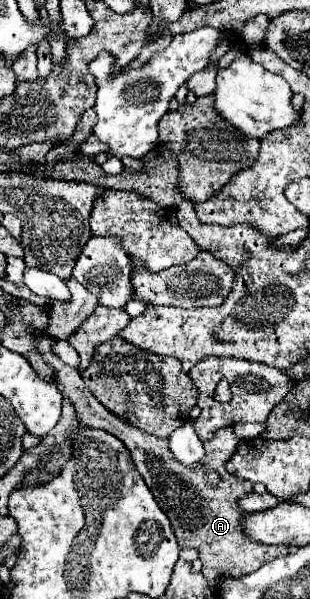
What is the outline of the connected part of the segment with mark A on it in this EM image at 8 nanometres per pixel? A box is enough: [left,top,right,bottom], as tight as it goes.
[37,337,289,581]

